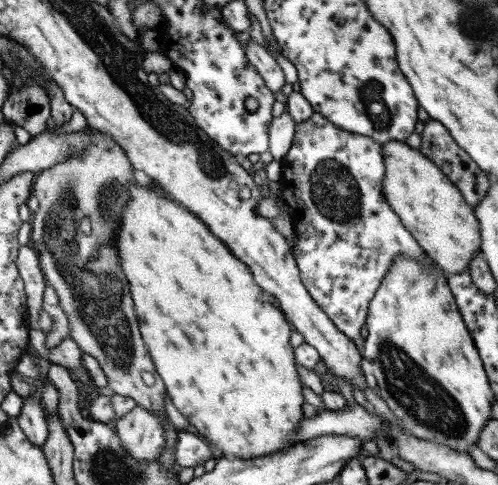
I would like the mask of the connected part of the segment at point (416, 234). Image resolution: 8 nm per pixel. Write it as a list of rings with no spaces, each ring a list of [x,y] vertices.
[[[397,141],[384,142],[380,145],[384,166],[382,191],[388,206],[398,216],[405,230],[415,239],[427,258],[441,267],[445,276],[467,271],[469,259],[480,250],[479,229],[472,207],[463,200],[461,193],[439,170],[439,167],[417,149]]]

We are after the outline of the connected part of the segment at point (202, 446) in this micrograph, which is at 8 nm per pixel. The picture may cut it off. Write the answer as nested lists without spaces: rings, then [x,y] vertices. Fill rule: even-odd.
[[[189,432],[179,433],[179,440],[176,446],[176,457],[182,467],[199,466],[211,458],[221,457],[207,440],[195,436]]]

